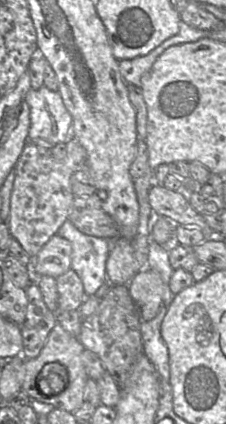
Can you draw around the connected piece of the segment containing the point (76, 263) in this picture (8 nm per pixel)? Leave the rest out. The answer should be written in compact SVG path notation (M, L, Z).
M69 218L59 228L57 235L71 243L71 269L82 280L86 295L94 295L108 281L106 261L114 240L84 234Z

